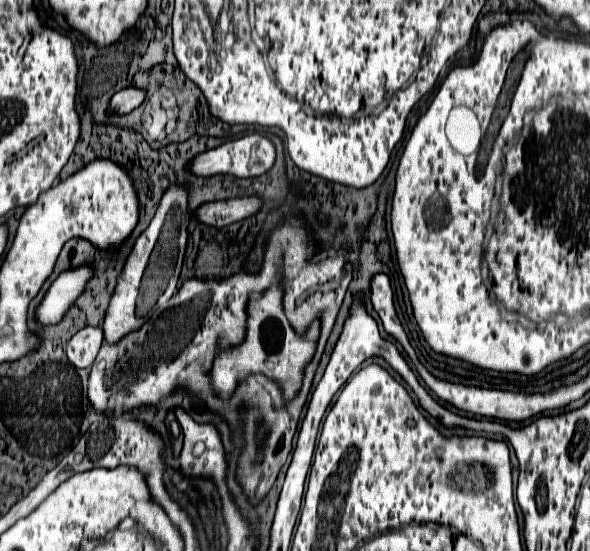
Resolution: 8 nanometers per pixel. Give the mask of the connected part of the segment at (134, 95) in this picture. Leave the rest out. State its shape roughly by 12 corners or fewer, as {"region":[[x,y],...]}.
{"region":[[123,88],[109,110],[127,114],[145,100],[143,88]]}

